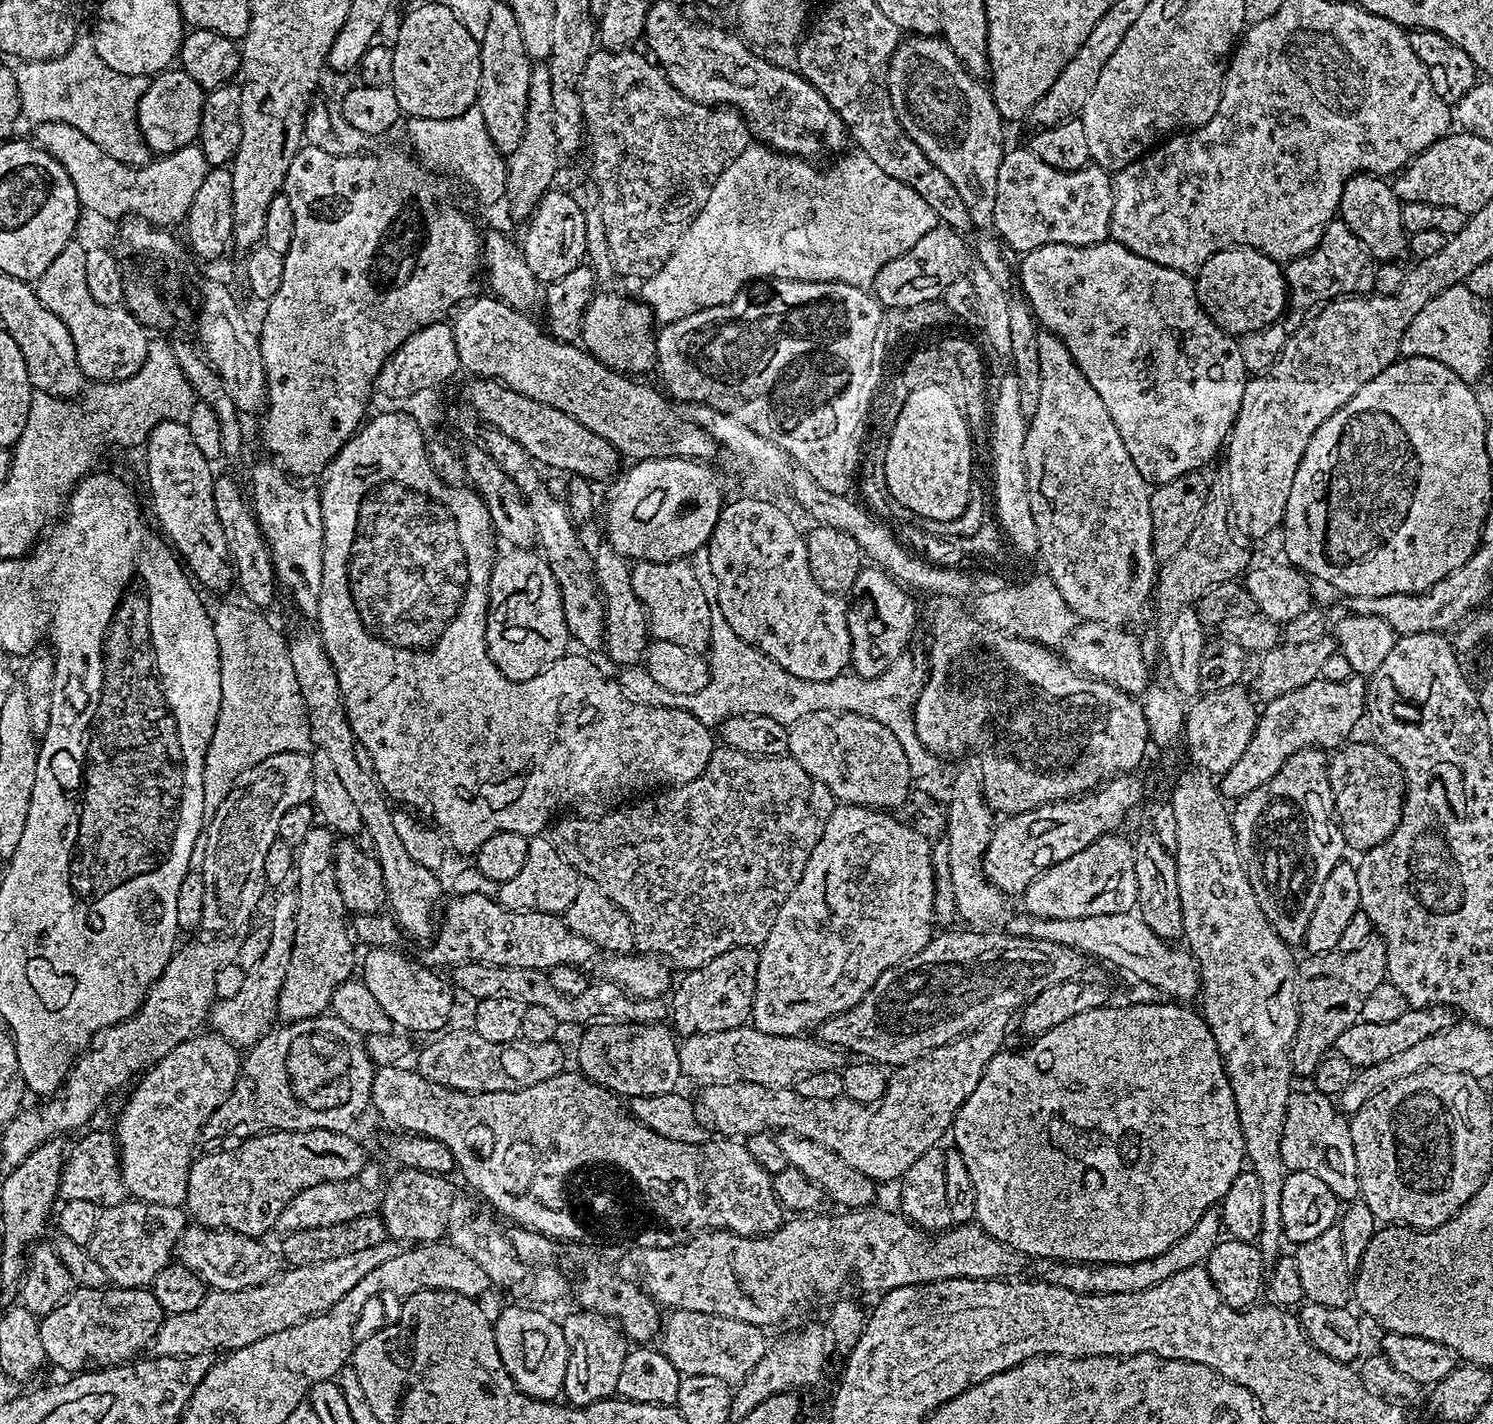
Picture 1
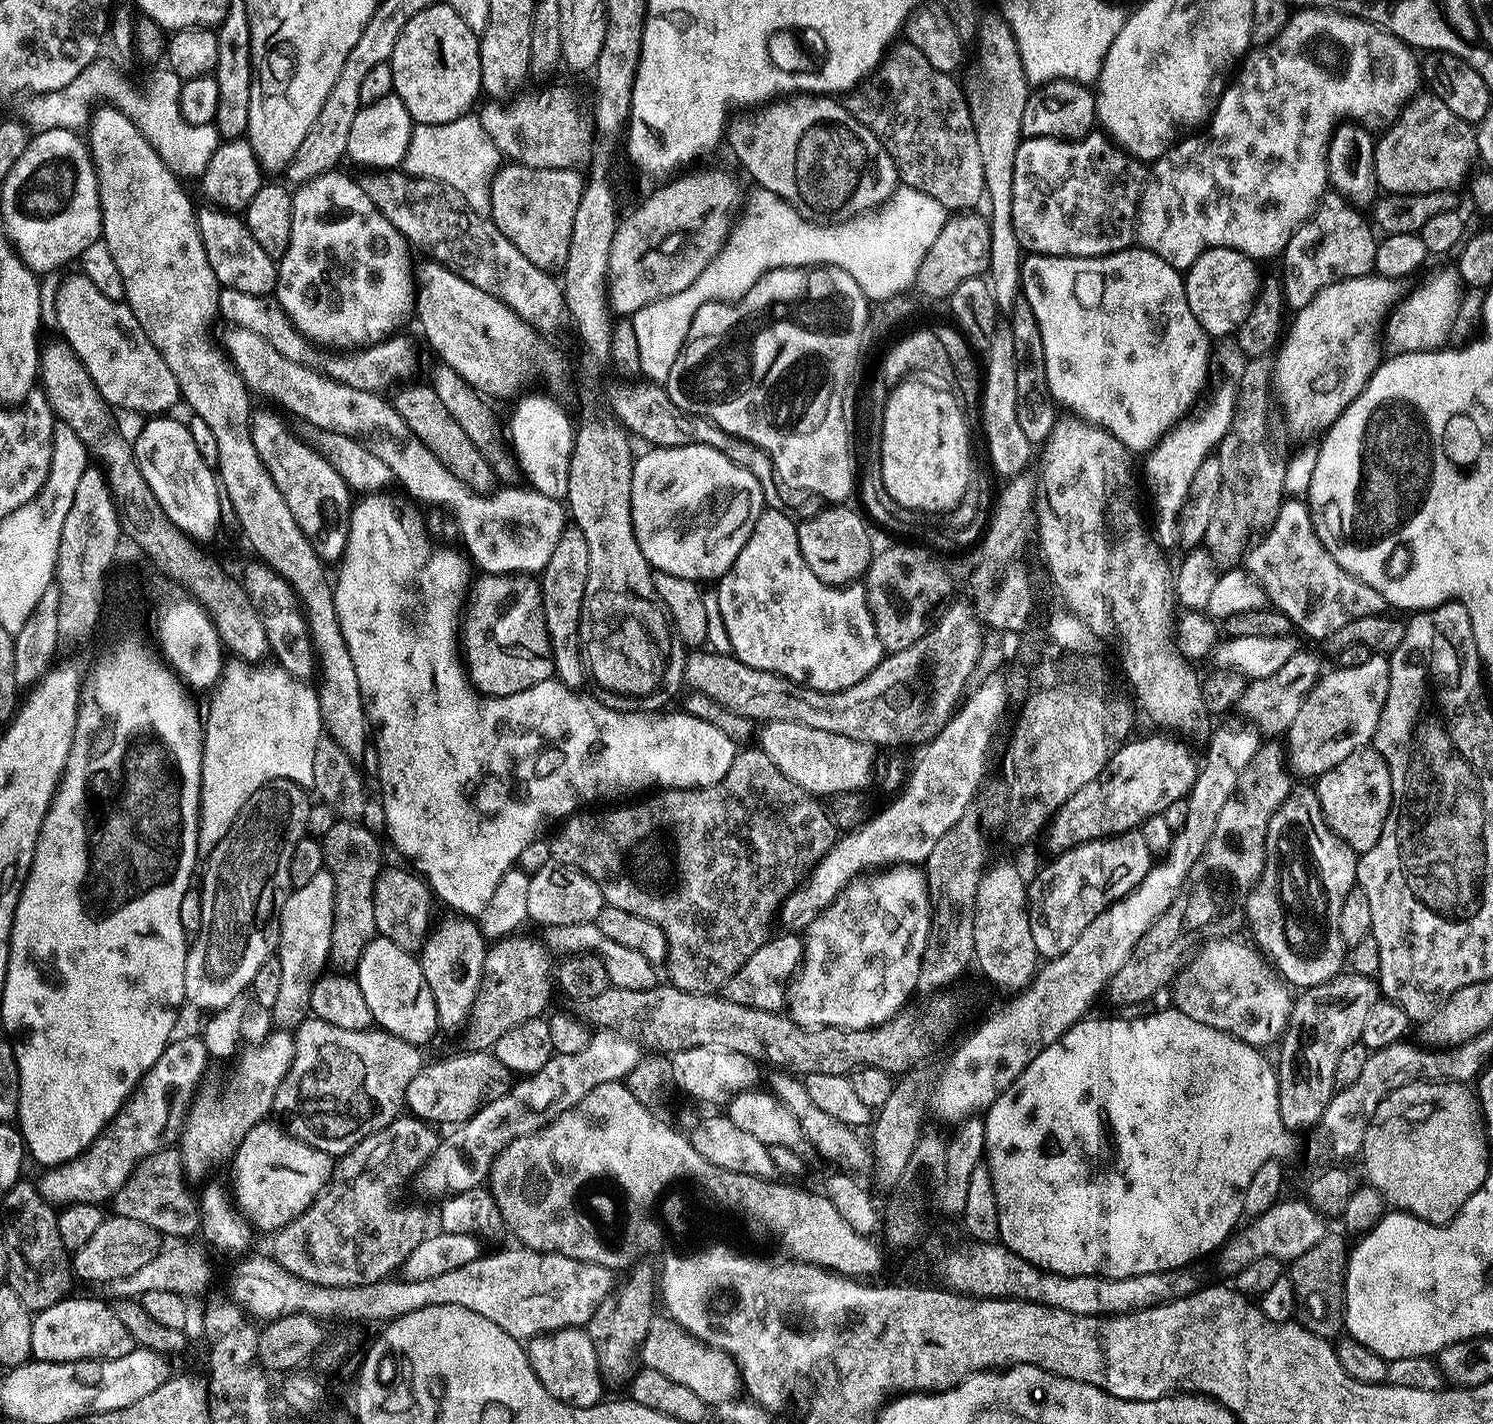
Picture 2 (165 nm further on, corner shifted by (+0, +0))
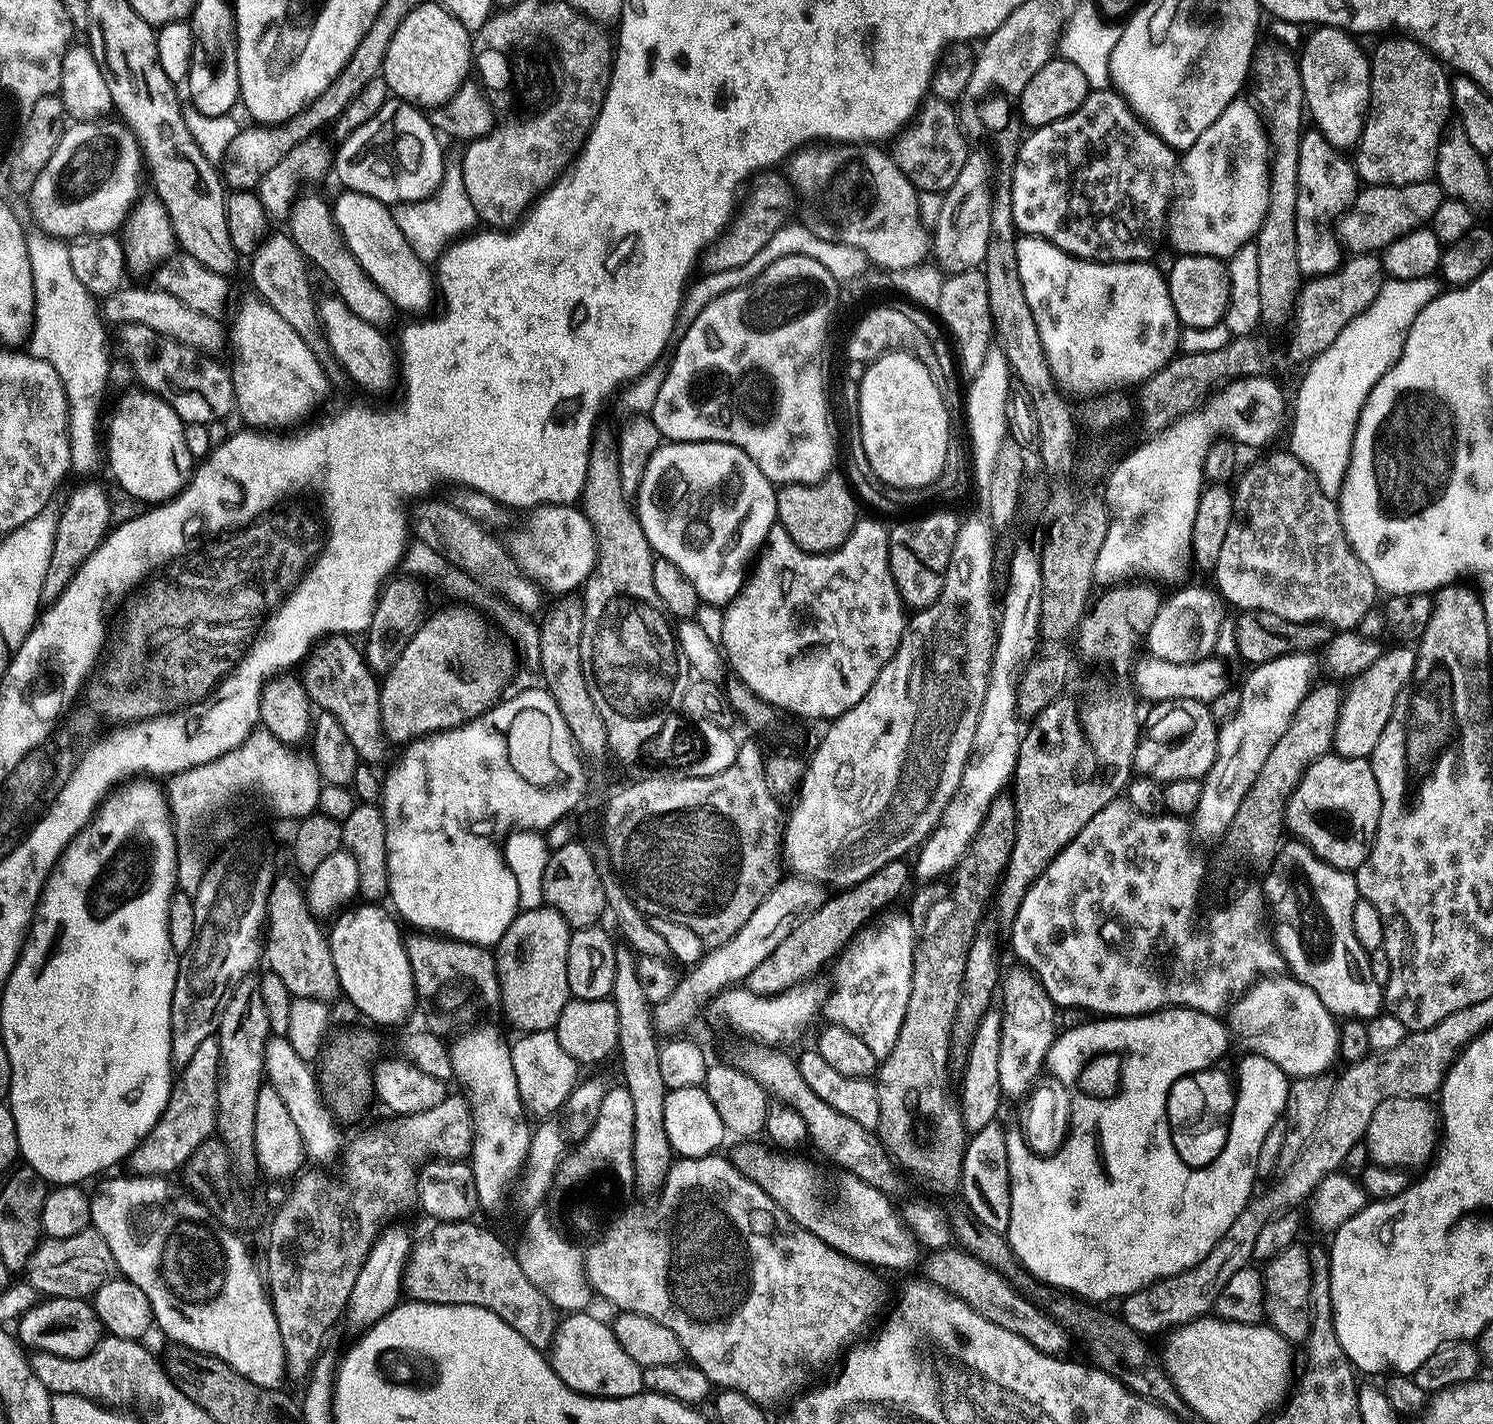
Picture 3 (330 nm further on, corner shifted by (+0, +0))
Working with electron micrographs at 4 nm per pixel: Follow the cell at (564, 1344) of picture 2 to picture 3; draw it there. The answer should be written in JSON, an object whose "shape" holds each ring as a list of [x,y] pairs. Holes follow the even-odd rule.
{"shape":[[[573,1311],[556,1325],[550,1349],[552,1369],[574,1391],[584,1396],[603,1396],[617,1400],[623,1396],[638,1396],[645,1391],[644,1369],[626,1354],[607,1323],[587,1311]]]}

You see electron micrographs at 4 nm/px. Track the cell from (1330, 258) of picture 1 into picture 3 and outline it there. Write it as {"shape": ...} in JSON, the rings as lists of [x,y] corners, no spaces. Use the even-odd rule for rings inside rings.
{"shape":[[[1315,130],[1305,131],[1298,145],[1300,160],[1296,164],[1298,202],[1296,203],[1296,233],[1298,234],[1298,266],[1304,278],[1315,278],[1335,272],[1341,267],[1346,252],[1342,247],[1334,222],[1339,221],[1356,201],[1358,177],[1355,163],[1346,160],[1326,138]]]}

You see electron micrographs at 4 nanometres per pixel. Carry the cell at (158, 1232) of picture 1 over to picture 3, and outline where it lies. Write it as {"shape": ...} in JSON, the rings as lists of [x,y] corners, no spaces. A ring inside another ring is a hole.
{"shape":[[[90,1226],[70,1238],[41,1239],[29,1258],[26,1280],[41,1294],[51,1293],[52,1284],[64,1294],[88,1294],[113,1279],[117,1272],[116,1259],[106,1238]]]}

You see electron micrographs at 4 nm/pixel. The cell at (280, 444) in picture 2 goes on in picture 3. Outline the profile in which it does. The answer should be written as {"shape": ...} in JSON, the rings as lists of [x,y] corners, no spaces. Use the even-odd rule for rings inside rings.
{"shape":[[[255,301],[244,305],[232,324],[232,344],[236,347],[236,365],[230,368],[234,408],[249,429],[292,430],[327,398],[330,383],[297,331],[269,304]]]}

